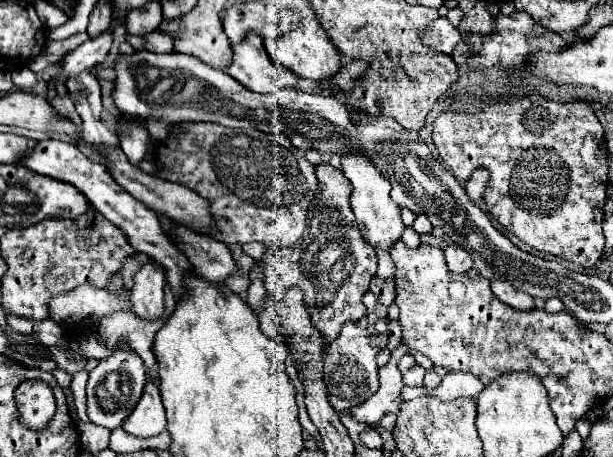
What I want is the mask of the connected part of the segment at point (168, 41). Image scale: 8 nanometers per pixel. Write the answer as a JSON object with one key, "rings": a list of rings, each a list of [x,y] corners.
{"rings":[[[156,29],[150,35],[144,35],[144,49],[154,53],[172,53],[174,51],[174,39],[168,33],[162,33],[162,29]]]}

